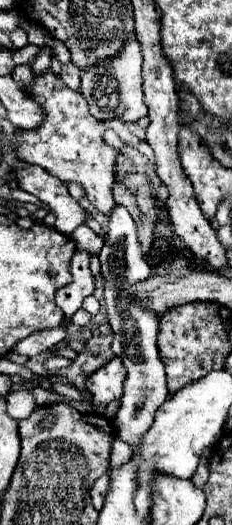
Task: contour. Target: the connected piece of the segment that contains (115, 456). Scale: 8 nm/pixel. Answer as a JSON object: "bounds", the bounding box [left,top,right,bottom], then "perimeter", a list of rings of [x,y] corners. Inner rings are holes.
{"bounds":[110,438,132,468],"perimeter":[[[114,438],[114,442],[112,442],[112,460],[110,460],[112,468],[122,466],[122,462],[126,462],[126,458],[130,458],[130,450],[132,448],[126,442],[122,442],[120,438]]]}

